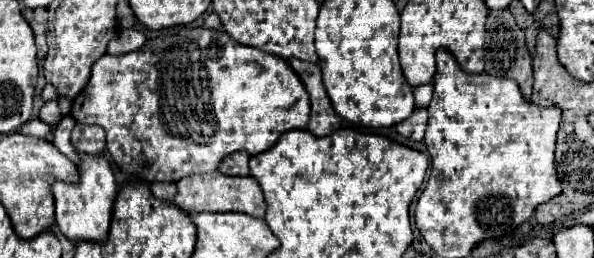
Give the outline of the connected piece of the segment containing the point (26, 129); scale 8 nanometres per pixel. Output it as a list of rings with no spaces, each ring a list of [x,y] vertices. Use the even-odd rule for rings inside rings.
[[[40,119],[28,121],[28,123],[24,123],[24,127],[18,129],[18,133],[22,133],[22,135],[34,135],[34,137],[48,137],[52,131],[54,129],[48,123],[40,121]]]

